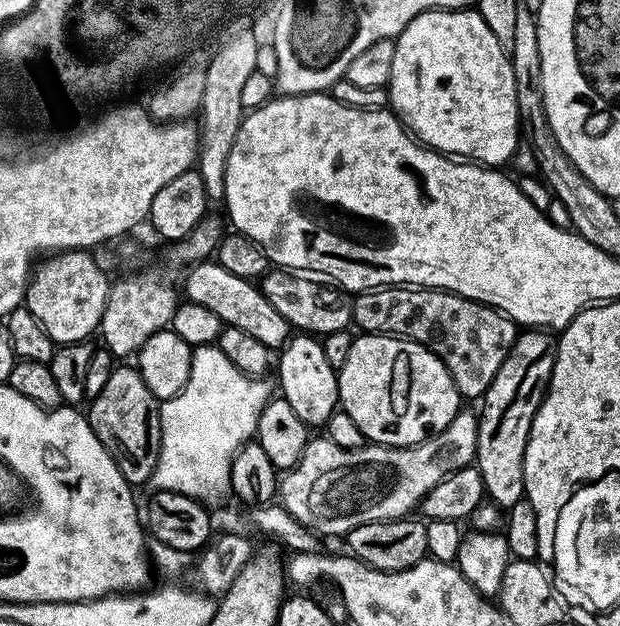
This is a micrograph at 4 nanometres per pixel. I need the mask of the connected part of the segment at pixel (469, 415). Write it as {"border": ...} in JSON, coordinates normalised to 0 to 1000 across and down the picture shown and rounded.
{"border":[[[744,653],[705,695],[682,701],[666,714],[616,714],[589,711],[577,717],[552,717],[552,711],[539,711],[527,698],[498,700],[487,730],[456,754],[448,772],[448,797],[495,848],[511,856],[560,856],[563,848],[577,845],[577,839],[605,839],[624,835],[634,829],[663,824],[676,812],[677,802],[713,768],[742,746],[756,744],[766,735],[771,711],[771,663],[766,655]]]}

